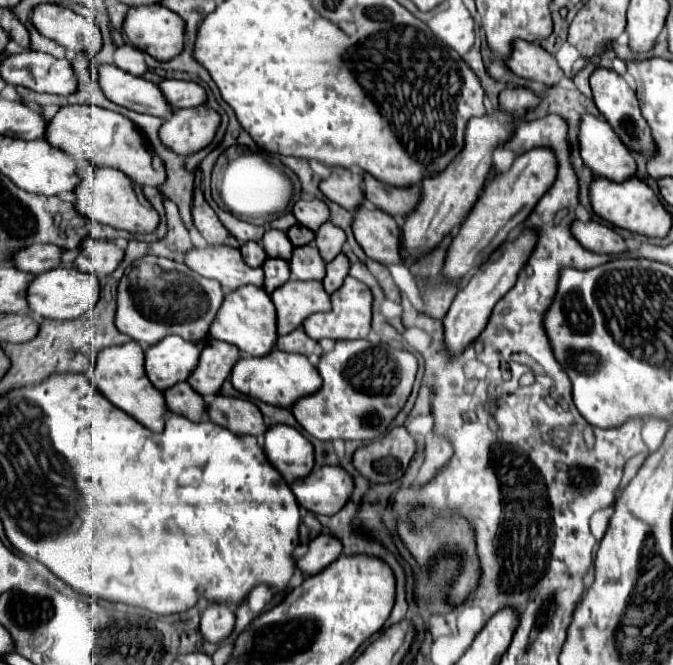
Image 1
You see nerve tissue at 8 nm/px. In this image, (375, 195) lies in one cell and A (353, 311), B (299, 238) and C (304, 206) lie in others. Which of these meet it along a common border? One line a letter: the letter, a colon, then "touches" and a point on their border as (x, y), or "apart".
A: apart
B: apart
C: apart

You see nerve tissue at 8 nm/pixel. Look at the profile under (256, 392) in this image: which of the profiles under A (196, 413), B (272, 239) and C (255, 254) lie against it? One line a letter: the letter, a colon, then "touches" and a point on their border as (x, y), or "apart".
A: apart
B: apart
C: apart

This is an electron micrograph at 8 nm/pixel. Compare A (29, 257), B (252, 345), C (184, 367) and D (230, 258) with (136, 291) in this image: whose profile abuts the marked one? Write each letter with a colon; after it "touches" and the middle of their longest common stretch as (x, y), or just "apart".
A: apart
B: touches (215, 314)
C: touches (178, 336)
D: touches (203, 276)

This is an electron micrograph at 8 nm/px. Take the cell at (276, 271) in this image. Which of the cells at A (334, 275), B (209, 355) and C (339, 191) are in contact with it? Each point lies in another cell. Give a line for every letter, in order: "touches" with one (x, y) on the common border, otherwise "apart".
A: apart
B: apart
C: apart

